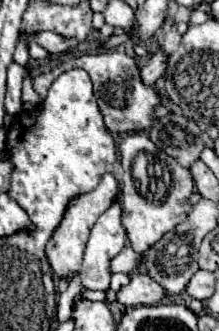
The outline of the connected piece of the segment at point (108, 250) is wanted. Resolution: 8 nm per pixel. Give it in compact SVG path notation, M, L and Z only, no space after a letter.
M122 193L116 195L114 203L110 205L110 209L106 209L100 219L96 221L92 233L90 233L90 239L88 239L88 245L86 245L86 253L84 253L84 263L82 263L82 269L80 269L80 279L82 279L82 287L84 289L102 289L106 291L107 302L112 303L117 300L116 293L110 291L110 261L112 257L116 257L122 247L126 245L126 229L122 227Z

